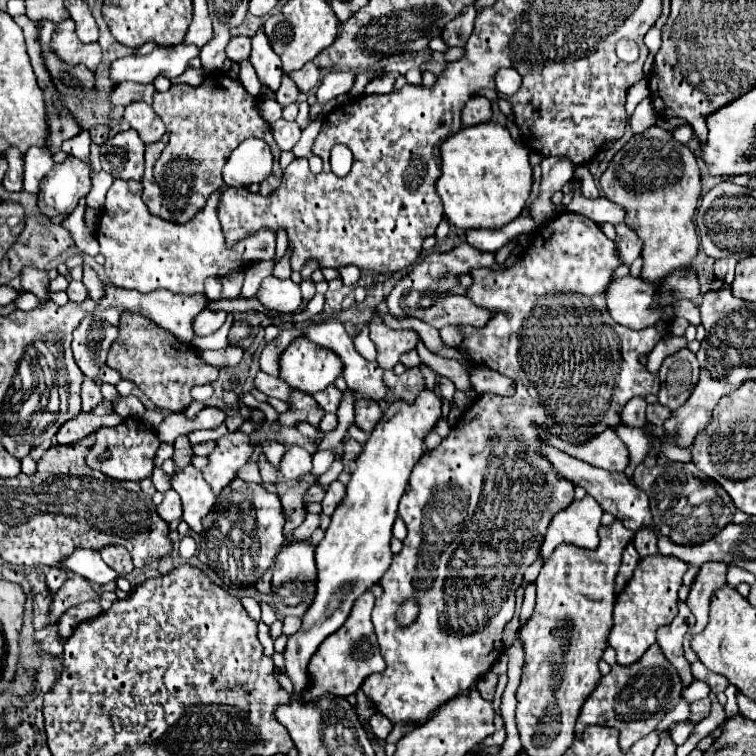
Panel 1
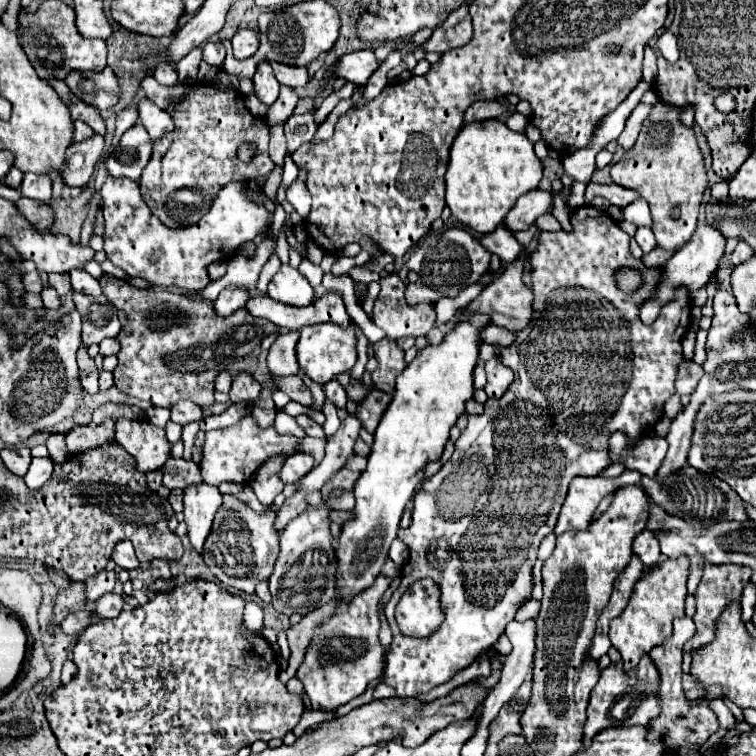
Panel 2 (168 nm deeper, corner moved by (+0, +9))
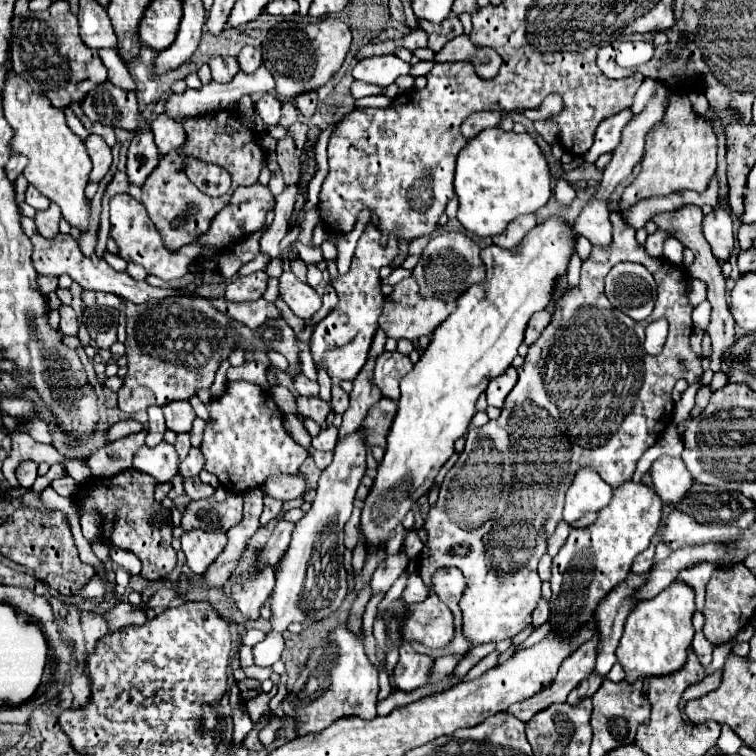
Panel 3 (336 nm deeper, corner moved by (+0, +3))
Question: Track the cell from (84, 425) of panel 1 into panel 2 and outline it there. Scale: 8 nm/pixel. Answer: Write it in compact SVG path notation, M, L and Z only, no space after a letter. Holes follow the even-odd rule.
M105 420L97 428L77 426L65 436L65 442L67 442L67 448L71 454L99 448L101 444L105 444L109 440L115 440L115 422L113 420Z

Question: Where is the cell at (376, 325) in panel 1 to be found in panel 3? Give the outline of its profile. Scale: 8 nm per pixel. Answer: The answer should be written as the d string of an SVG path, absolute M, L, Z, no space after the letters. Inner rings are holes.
M405 278L399 284L393 286L393 292L385 298L385 306L383 306L383 314L379 316L379 326L385 330L387 336L401 340L417 340L421 336L433 334L433 330L449 316L449 310L445 306L445 302L437 302L437 298L421 298L417 294L417 282L413 282L413 278Z

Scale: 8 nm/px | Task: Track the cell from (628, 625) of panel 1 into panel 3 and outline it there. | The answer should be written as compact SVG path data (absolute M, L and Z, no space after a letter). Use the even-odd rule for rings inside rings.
M671 582L655 598L641 600L625 620L625 632L617 646L617 660L625 668L625 680L633 684L637 678L663 676L679 670L687 660L687 648L693 640L691 616L695 612L693 590L685 582Z

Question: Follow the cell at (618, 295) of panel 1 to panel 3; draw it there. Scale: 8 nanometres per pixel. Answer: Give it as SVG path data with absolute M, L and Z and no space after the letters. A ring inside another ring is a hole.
M715 208L703 218L703 232L707 242L711 244L713 256L719 260L727 260L735 246L735 232L731 216L723 208Z

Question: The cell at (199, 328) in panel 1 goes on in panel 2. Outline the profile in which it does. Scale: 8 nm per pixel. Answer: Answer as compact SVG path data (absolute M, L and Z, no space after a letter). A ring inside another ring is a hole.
M225 288L225 292L221 292L221 296L215 300L215 312L219 316L229 316L237 308L243 308L247 300L249 292L245 292L245 288Z

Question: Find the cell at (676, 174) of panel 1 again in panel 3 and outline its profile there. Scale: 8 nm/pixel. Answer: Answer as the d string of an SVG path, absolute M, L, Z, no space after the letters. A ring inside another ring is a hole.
M673 94L669 98L665 116L645 136L645 156L641 160L643 170L625 188L621 196L621 206L627 208L639 200L651 196L665 196L679 190L705 192L709 180L715 174L717 164L715 156L717 156L717 138L713 134L711 124L705 118L693 114L691 102L685 94Z

